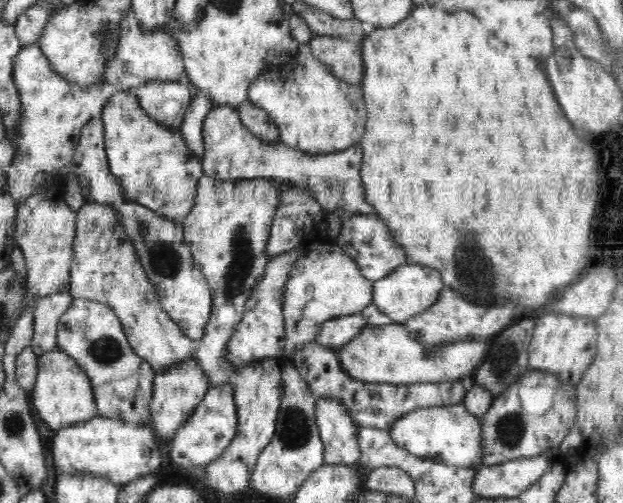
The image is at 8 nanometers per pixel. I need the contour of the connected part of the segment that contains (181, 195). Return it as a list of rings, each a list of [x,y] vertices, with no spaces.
[[[132,91],[113,94],[106,101],[100,117],[105,128],[105,151],[109,168],[120,182],[125,197],[168,220],[182,224],[194,207],[197,185],[204,174],[201,159],[187,147],[179,131],[170,130],[150,118]]]

